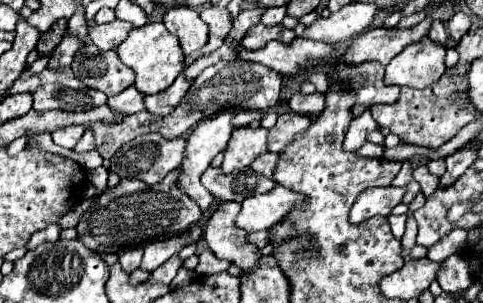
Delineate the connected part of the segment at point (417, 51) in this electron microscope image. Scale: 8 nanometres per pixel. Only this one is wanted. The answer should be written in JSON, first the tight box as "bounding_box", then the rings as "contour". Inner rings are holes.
{"bounding_box":[384,37,446,89],"contour":[[[422,37],[422,41],[408,45],[386,65],[384,81],[386,85],[424,89],[438,81],[438,77],[446,71],[444,57],[444,45],[430,41],[430,37]]]}

